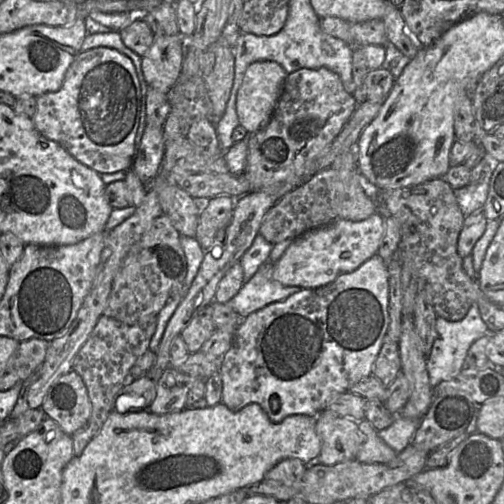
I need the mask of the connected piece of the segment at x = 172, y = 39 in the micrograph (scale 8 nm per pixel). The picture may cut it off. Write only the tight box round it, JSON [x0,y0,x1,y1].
[142,33,186,93]

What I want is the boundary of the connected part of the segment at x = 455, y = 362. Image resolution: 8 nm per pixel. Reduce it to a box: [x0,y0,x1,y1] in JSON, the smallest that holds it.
[427,304,489,388]

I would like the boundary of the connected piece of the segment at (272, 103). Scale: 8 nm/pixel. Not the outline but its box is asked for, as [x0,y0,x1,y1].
[236,61,288,134]

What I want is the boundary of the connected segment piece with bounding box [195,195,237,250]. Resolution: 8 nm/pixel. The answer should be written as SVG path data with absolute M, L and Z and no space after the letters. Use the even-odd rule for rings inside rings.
M219 195L210 199L207 207L200 213L195 238L203 250L210 248L219 232L228 226L237 204L234 195Z

